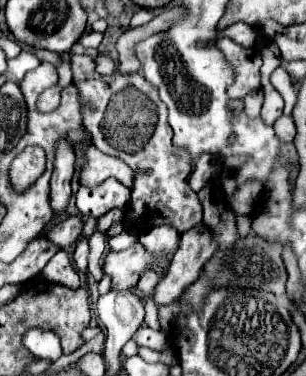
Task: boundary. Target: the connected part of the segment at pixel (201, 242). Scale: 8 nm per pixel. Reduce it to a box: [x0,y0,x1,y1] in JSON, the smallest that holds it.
[155,222,217,306]

